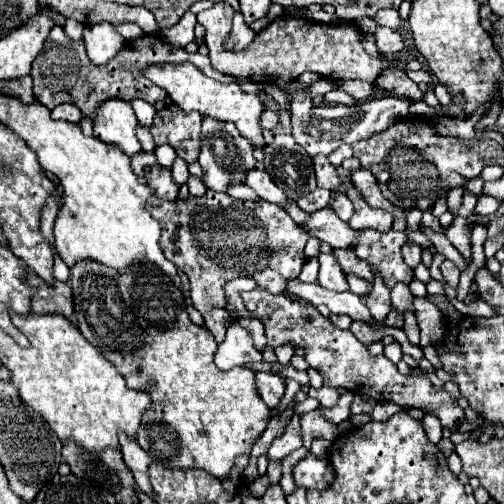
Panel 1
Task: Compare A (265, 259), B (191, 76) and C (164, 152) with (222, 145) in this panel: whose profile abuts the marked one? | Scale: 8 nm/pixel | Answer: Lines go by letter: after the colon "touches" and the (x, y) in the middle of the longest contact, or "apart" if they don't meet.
A: touches (215, 190)
B: touches (235, 125)
C: apart

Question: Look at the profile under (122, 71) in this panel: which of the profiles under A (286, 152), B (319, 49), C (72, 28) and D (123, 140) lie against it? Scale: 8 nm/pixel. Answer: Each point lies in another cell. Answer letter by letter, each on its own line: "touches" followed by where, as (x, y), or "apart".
A: apart
B: touches (217, 70)
C: touches (69, 36)
D: touches (109, 98)

